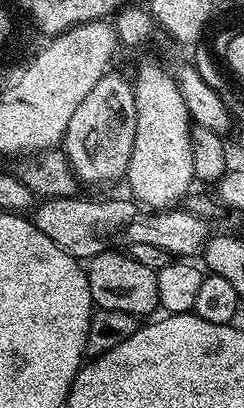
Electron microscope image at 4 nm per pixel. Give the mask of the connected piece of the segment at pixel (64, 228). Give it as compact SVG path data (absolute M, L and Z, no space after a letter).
M84 195L45 198L32 209L35 227L43 230L59 250L71 254L79 262L87 262L99 254L117 249L128 250L135 242L148 242L173 258L193 258L200 253L211 235L210 221L196 216L184 207L172 210L149 210L132 199L84 200Z

